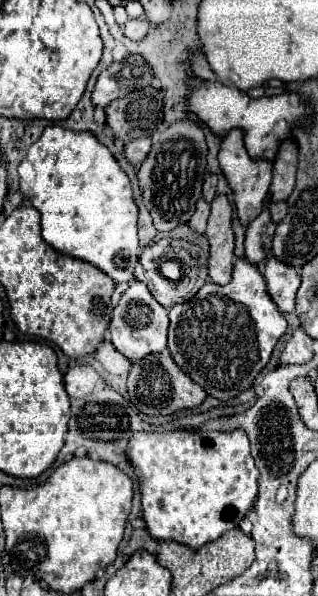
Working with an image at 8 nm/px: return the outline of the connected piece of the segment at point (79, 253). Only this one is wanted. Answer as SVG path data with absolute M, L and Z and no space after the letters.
M58 125L44 129L40 139L28 149L26 159L20 163L20 189L28 201L42 215L42 237L56 251L78 257L102 269L116 283L130 281L140 257L138 245L138 205L134 201L132 185L126 171L118 165L106 145L102 145L90 131L72 131Z

